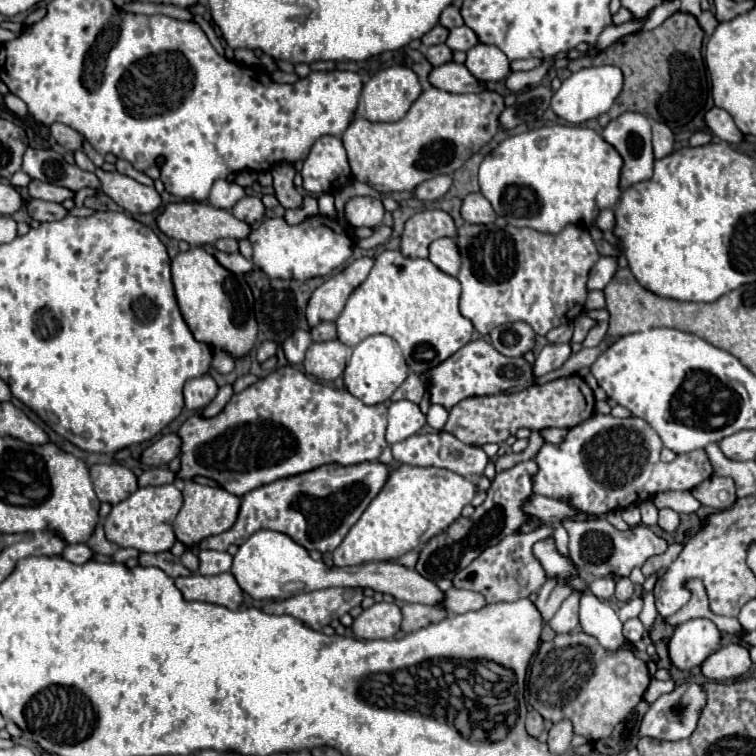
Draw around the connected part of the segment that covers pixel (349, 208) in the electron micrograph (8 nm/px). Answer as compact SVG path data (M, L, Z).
M352 197L344 205L344 217L352 227L376 227L382 223L384 207L380 199L372 197Z

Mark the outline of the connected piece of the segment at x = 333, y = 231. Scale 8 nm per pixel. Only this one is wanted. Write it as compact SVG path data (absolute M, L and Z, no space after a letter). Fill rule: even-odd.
M324 215L308 217L300 225L288 225L284 219L268 219L248 239L254 249L254 265L274 279L308 281L312 277L324 277L352 257L352 239L336 219Z

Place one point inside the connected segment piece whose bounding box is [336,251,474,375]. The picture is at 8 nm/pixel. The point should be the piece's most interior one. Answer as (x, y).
(411, 300)

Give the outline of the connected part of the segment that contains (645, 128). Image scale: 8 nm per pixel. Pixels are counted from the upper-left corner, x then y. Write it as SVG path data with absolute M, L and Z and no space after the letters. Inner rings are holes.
M622 113L604 127L602 137L620 153L624 161L620 171L620 189L652 177L654 155L648 117L640 113Z

